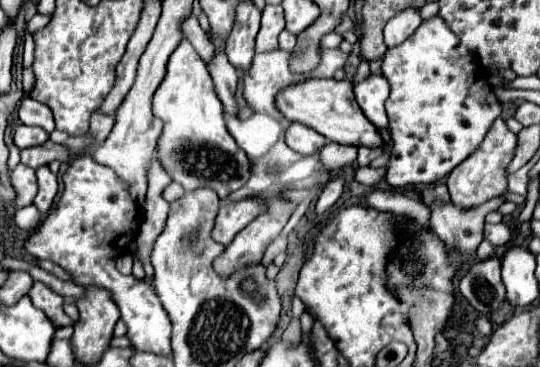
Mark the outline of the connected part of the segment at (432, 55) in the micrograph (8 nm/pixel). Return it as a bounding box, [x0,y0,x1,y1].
[382,16,502,188]

